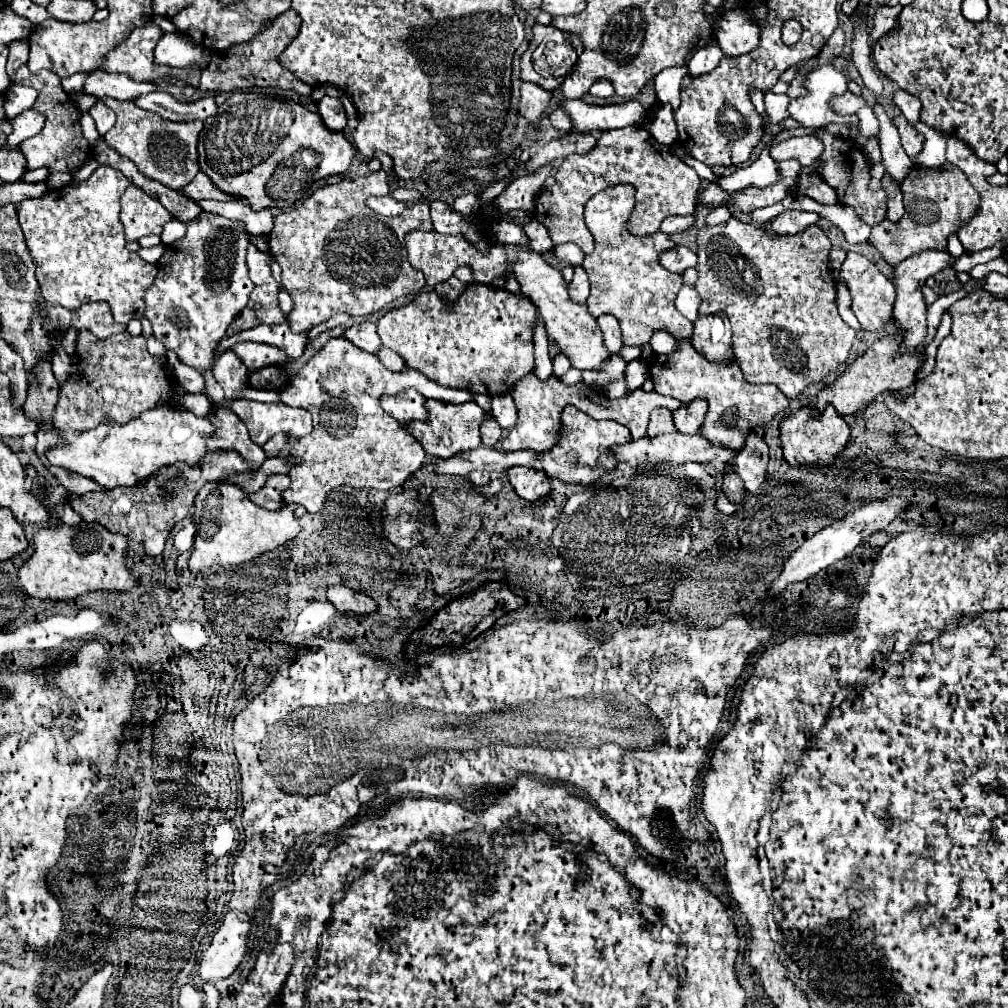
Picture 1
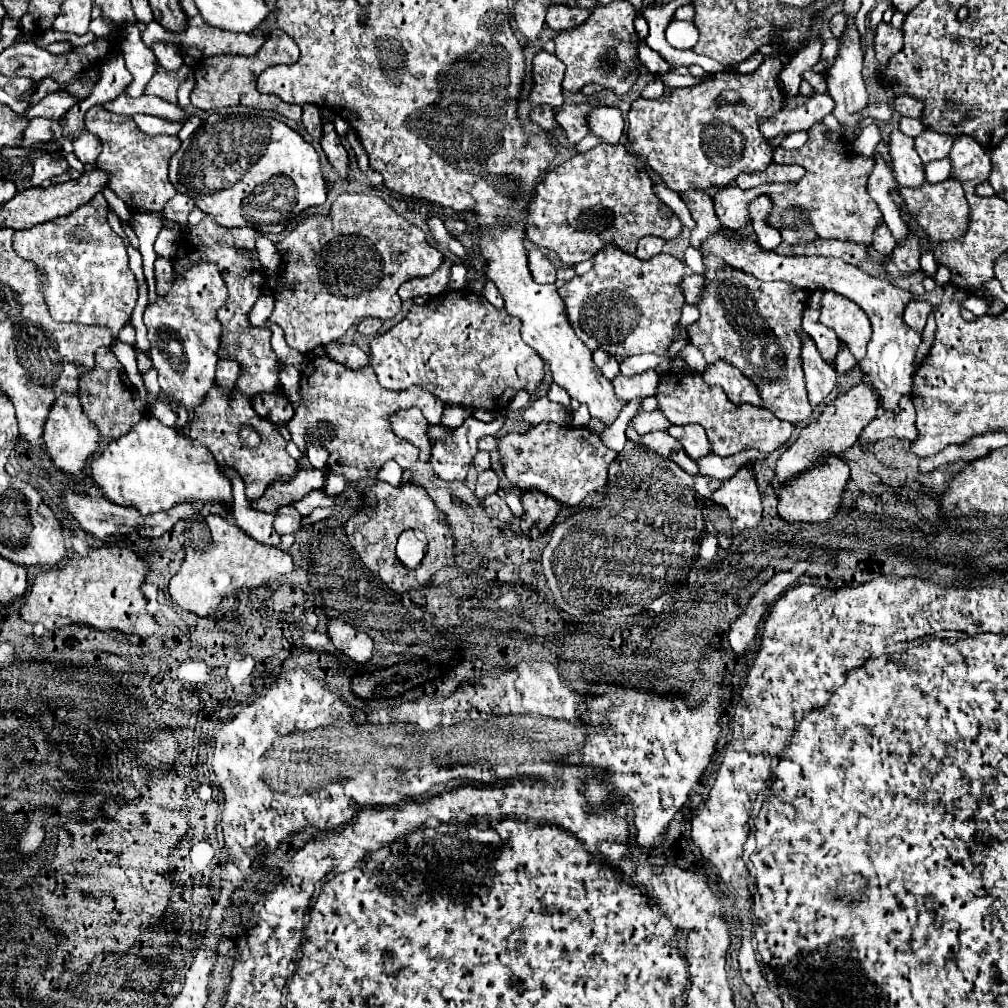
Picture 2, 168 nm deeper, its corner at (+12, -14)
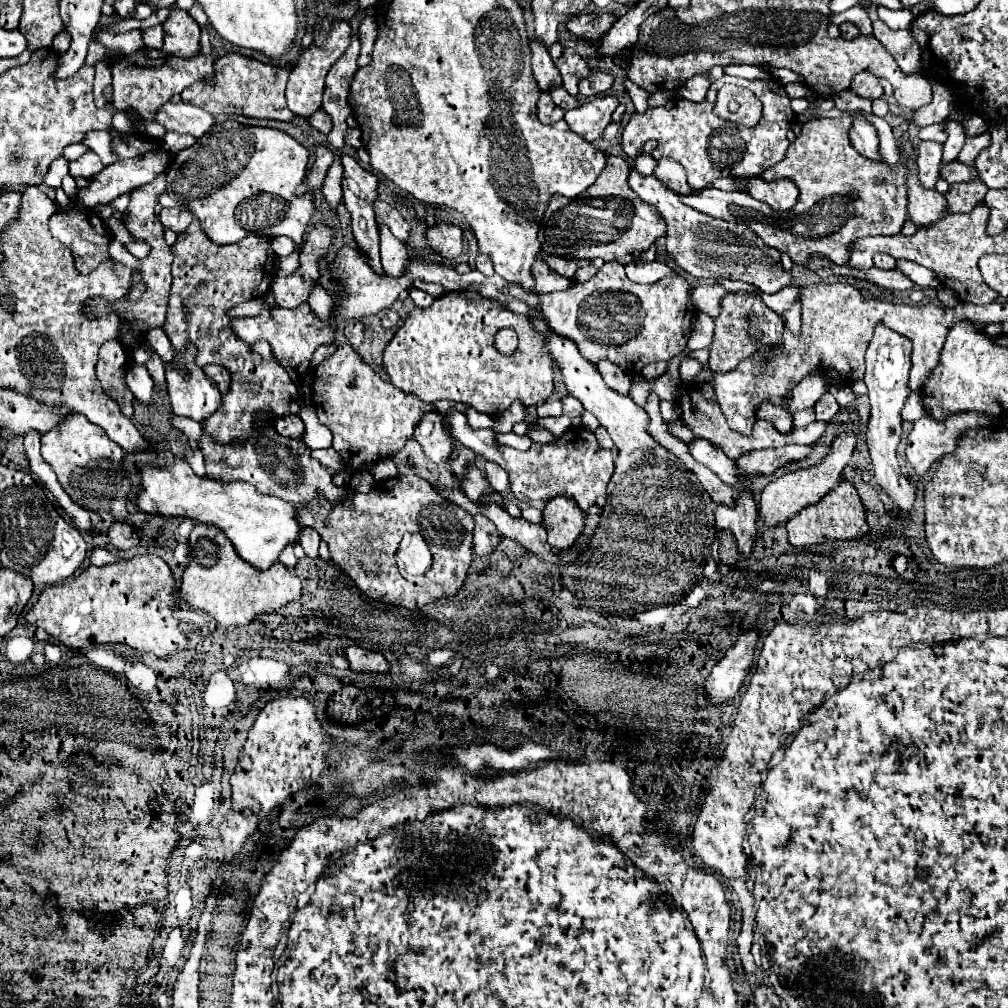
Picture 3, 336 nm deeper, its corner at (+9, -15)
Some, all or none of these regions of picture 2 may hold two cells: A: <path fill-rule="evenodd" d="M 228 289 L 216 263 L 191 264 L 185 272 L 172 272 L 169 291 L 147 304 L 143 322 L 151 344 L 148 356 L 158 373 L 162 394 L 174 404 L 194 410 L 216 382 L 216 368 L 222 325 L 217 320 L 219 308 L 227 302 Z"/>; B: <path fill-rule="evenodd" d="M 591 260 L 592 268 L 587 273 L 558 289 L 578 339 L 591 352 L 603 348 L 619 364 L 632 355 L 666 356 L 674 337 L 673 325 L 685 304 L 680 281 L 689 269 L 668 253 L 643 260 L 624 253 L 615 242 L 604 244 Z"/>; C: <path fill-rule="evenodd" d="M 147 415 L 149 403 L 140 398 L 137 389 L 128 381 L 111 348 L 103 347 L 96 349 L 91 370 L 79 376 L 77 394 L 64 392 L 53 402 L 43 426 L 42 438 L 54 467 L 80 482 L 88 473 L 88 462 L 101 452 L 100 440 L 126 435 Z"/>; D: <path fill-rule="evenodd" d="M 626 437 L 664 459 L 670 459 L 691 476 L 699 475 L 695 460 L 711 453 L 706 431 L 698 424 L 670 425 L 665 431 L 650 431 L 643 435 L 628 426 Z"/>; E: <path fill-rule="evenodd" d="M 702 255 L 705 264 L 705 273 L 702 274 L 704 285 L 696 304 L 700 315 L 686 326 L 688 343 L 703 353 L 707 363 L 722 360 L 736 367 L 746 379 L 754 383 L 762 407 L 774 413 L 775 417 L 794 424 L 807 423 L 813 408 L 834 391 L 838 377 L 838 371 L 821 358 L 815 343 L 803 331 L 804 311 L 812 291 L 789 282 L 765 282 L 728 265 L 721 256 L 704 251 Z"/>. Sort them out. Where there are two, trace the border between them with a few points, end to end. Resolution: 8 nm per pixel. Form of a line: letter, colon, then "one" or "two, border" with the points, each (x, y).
A: one
B: one
C: two, border (76, 394), (83, 413), (94, 424), (95, 430), (101, 438)
D: two, border (666, 430), (679, 443), (684, 452), (694, 460)
E: two, border (804, 335), (801, 337), (800, 359), (802, 361), (806, 393), (812, 408)

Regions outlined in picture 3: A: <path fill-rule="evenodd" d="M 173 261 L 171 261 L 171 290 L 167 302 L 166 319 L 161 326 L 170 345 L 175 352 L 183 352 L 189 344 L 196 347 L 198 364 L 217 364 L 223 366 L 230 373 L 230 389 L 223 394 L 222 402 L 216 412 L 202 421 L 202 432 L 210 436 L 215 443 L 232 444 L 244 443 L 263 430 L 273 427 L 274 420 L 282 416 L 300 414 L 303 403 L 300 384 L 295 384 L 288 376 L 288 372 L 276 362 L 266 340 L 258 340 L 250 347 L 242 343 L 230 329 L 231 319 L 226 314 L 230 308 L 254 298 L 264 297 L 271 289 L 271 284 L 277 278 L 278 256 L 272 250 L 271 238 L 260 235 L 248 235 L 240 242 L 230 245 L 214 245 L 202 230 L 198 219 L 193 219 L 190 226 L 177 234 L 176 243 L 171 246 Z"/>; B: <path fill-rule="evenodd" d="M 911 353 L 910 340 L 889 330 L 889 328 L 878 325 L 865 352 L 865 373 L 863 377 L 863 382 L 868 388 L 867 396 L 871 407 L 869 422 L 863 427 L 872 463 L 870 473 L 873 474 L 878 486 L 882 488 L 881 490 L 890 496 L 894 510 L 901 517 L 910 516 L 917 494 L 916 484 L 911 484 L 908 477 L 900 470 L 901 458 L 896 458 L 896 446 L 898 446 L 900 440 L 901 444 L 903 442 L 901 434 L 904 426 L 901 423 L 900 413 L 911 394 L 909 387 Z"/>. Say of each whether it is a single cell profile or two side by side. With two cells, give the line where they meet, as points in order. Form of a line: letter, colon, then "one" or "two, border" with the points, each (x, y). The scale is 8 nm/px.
A: one
B: one

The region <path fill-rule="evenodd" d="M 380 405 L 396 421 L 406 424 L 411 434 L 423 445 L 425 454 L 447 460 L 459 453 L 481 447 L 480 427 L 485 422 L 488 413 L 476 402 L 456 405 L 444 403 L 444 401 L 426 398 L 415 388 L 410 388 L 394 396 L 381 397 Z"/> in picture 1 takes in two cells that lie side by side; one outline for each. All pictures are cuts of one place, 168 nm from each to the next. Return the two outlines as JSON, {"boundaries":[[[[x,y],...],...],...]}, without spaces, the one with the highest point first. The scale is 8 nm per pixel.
{"boundaries":[[[[410,388],[394,396],[381,397],[380,405],[396,421],[407,424],[411,421],[428,420],[426,401],[427,398],[423,394],[416,391],[415,388]]],[[[427,398],[425,406],[428,411],[427,421],[411,421],[406,424],[411,434],[423,445],[425,454],[447,460],[450,457],[459,455],[459,453],[465,453],[481,447],[480,427],[485,422],[488,413],[476,402],[454,405]]]]}

